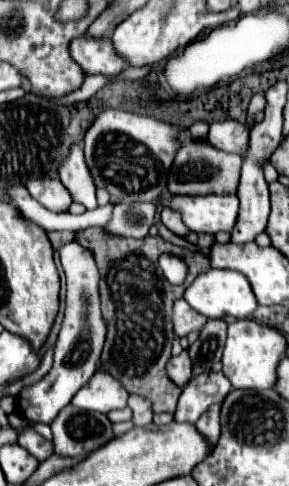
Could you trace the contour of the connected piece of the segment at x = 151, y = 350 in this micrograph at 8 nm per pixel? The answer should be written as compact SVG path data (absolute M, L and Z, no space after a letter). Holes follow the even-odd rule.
M90 227L80 231L76 237L86 249L92 251L98 271L100 271L100 299L102 299L102 317L106 321L108 333L100 357L100 369L110 373L130 395L140 395L152 403L154 413L174 413L182 389L166 377L166 363L170 359L170 347L174 341L172 331L172 303L182 297L184 289L196 279L198 273L210 269L210 261L202 253L192 253L180 249L160 235L156 237L120 237L104 227ZM162 253L174 253L184 259L188 265L186 283L174 287L170 285L160 267L158 259ZM118 341L118 367L116 367L116 345Z

